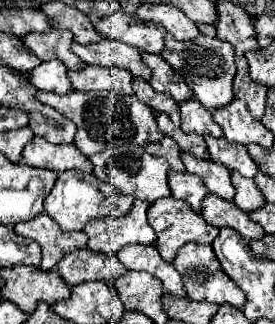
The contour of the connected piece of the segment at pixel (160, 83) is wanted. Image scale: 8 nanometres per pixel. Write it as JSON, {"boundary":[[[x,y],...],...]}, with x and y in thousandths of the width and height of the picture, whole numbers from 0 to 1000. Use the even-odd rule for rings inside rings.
{"boundary":[[[516,160],[516,179],[524,179],[531,204],[553,216],[545,265],[567,284],[604,284],[640,315],[662,315],[662,309],[691,309],[698,302],[698,278],[676,265],[676,253],[662,253],[662,235],[640,228],[582,167]]]}

